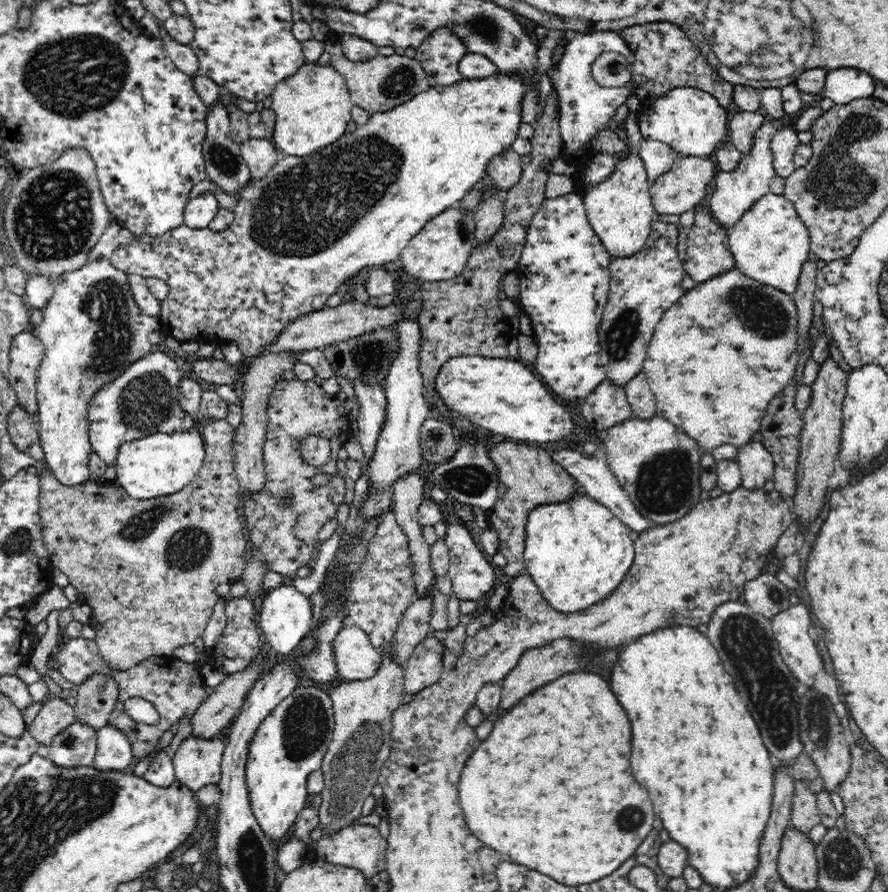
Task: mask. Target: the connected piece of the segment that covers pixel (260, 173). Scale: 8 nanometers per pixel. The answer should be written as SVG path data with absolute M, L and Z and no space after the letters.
M250 136L238 146L254 180L266 176L281 157L280 151L269 138Z

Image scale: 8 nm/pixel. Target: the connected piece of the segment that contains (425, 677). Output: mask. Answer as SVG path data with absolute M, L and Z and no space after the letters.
M432 634L416 647L403 670L404 693L414 696L439 681L443 669L443 650L444 643L438 642Z

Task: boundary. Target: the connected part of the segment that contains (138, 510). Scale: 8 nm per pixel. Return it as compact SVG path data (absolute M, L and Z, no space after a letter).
M216 419L206 423L201 434L205 446L205 457L198 474L182 490L169 496L160 496L151 500L136 500L130 494L127 494L127 491L119 484L103 486L96 483L95 479L88 480L76 487L66 486L56 480L53 471L40 466L37 473L41 484L39 517L47 555L50 557L54 568L58 568L60 572L66 574L70 581L69 584L77 588L79 601L92 607L92 618L90 618L89 624L95 630L94 639L102 659L106 660L106 663L114 669L129 669L154 656L173 656L180 646L196 642L204 634L214 607L220 600L216 588L224 582L232 583L239 580L243 573L249 545L244 538L244 524L240 520L240 518L243 518L240 510L244 504L244 495L235 473L234 436L236 436L236 430L226 419Z

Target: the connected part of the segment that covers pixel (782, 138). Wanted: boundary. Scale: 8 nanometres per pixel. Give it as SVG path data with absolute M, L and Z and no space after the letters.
M783 125L777 129L770 144L774 153L774 171L778 176L786 178L798 168L793 161L798 148L798 131L795 126Z

